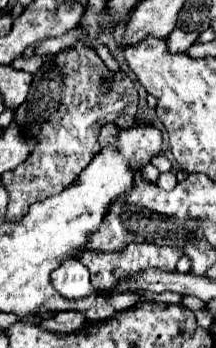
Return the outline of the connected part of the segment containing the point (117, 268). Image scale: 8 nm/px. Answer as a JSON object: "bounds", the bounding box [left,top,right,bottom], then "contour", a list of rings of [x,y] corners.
{"bounds":[79,243,183,293],"contour":[[[129,243],[125,249],[105,253],[105,251],[83,251],[79,255],[79,261],[89,269],[91,273],[91,285],[103,293],[113,291],[121,281],[129,279],[131,275],[137,275],[145,269],[161,269],[161,271],[175,271],[177,261],[183,257],[181,247],[159,247],[153,243]]]}

